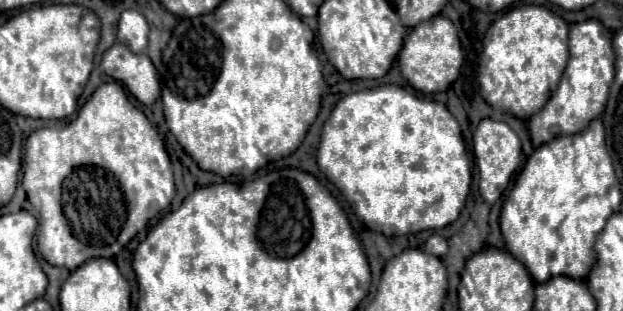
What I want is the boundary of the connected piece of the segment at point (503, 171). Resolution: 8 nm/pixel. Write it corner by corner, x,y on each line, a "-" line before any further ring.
486,118
478,124
474,132
474,156
476,156
476,166
480,170
480,194
486,204
494,204
508,188
514,172
522,162
520,138
506,122
496,122

